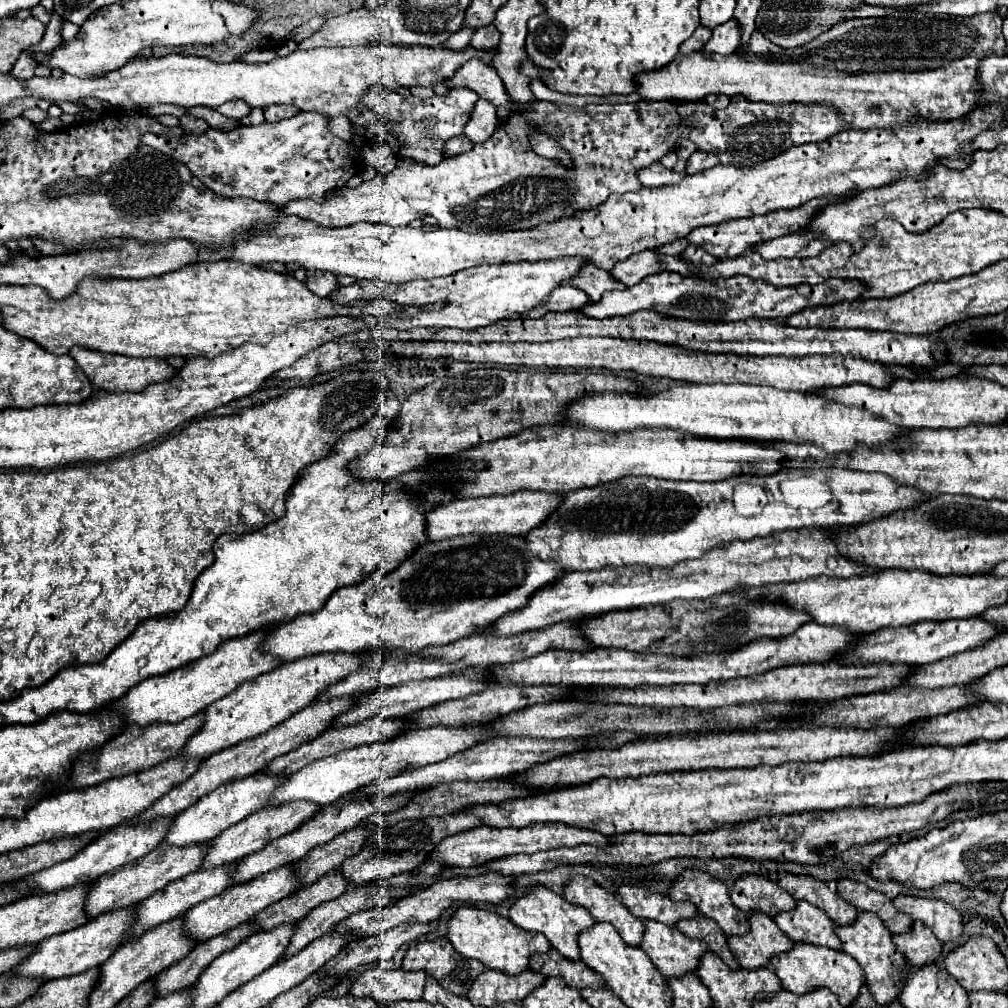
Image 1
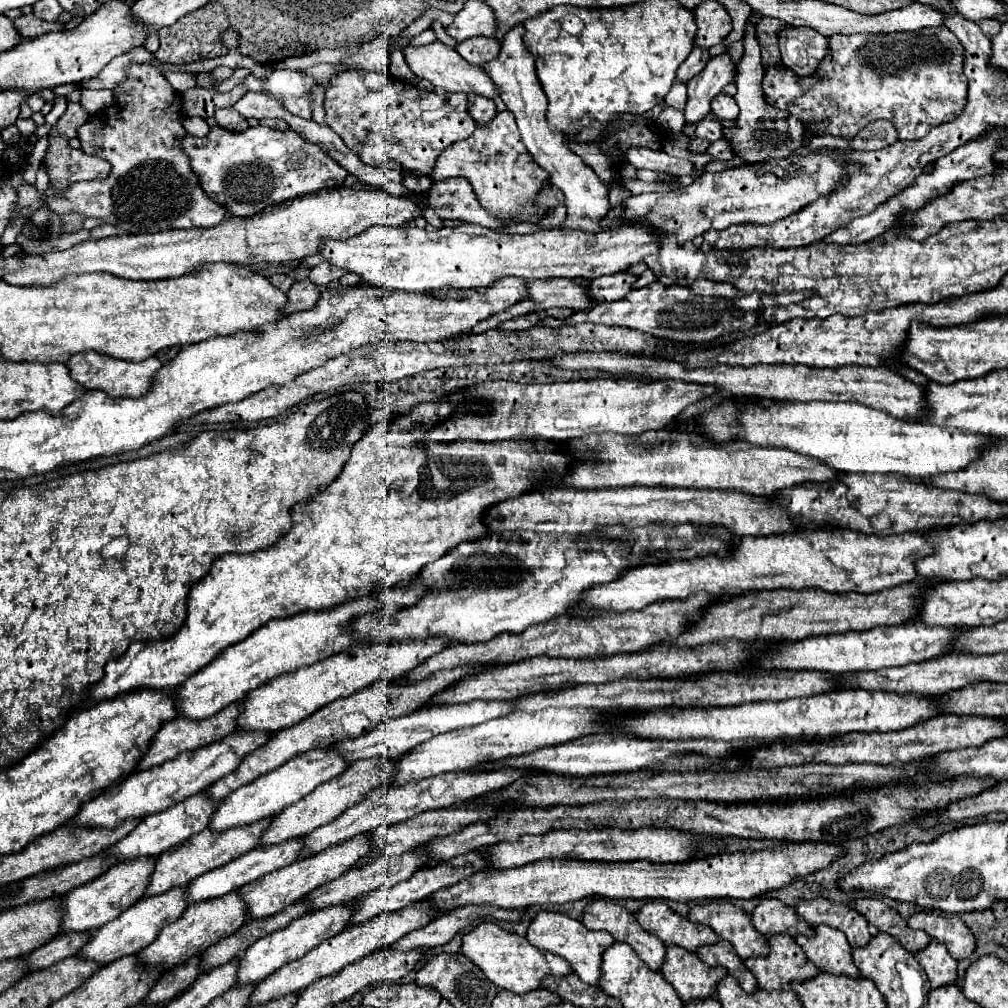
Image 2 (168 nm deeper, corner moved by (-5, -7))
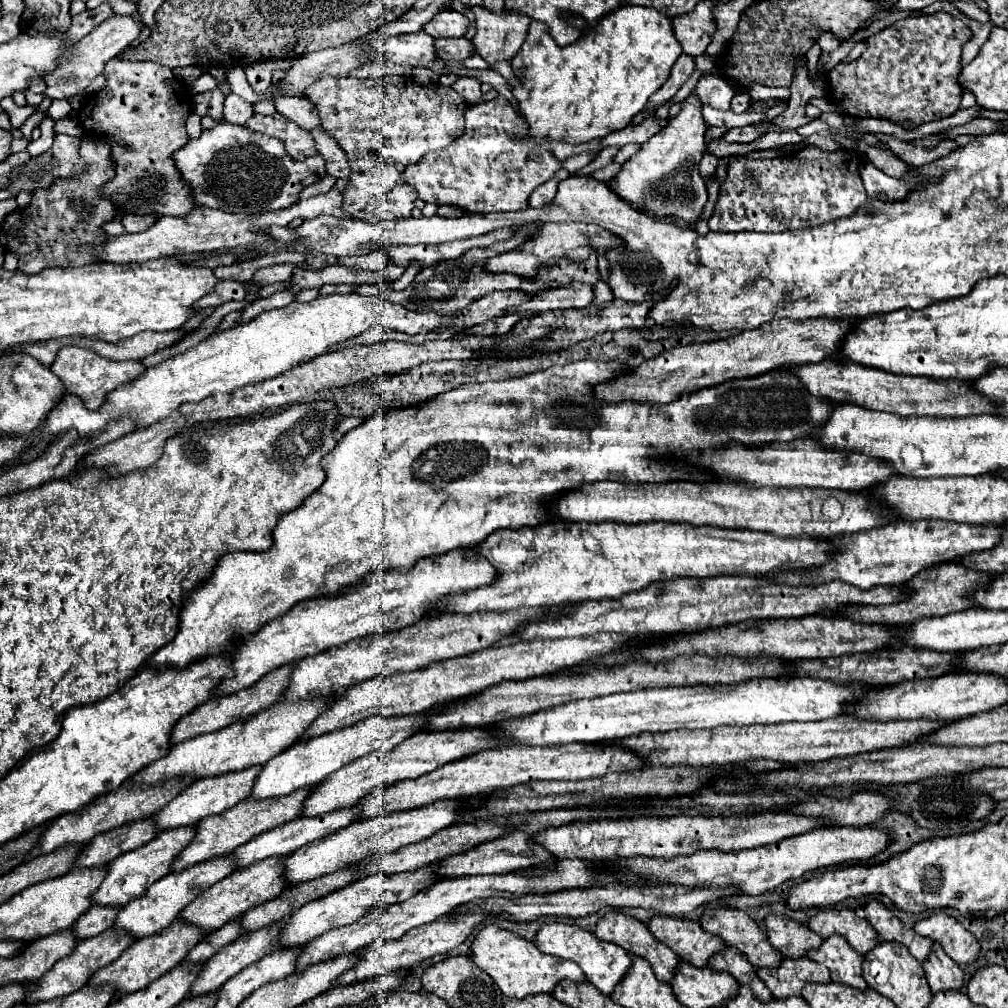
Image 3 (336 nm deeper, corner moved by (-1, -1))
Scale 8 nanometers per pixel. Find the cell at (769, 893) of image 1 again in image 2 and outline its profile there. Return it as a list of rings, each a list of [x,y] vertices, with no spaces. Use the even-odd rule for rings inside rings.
[[[761,899],[755,911],[751,913],[751,923],[763,935],[773,933],[787,933],[795,935],[813,935],[813,927],[795,915],[795,909],[787,907],[779,899]]]

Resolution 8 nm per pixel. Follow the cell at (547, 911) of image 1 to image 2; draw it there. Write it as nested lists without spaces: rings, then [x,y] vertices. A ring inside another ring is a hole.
[[[539,911],[533,917],[525,937],[537,949],[551,951],[551,953],[567,959],[571,963],[573,971],[589,985],[597,985],[599,971],[601,971],[601,953],[605,951],[605,947],[609,947],[615,941],[607,931],[591,931],[581,921],[571,919],[567,913],[553,913],[553,911]]]

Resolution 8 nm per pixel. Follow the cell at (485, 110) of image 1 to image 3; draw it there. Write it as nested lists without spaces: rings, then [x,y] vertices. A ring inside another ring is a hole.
[[[459,77],[455,83],[453,83],[453,89],[461,95],[461,97],[465,97],[465,101],[467,103],[471,103],[471,105],[475,105],[475,103],[479,103],[479,99],[481,99],[481,83],[479,83],[479,79],[475,79],[475,77]]]

